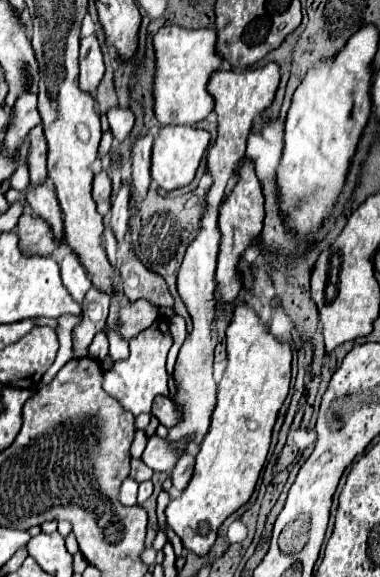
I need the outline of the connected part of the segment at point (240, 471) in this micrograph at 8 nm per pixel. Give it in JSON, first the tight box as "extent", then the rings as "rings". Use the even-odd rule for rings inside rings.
{"extent":[166,304,290,556],"rings":[[[244,304],[234,310],[234,318],[226,330],[228,344],[228,368],[218,382],[218,402],[212,412],[210,430],[202,440],[196,456],[196,468],[186,490],[170,500],[166,508],[168,526],[182,538],[184,548],[206,556],[214,546],[220,524],[244,506],[258,482],[264,468],[270,434],[290,390],[290,346],[278,342],[264,324],[260,324],[256,312]],[[248,418],[256,418],[258,428],[248,428]]]}

